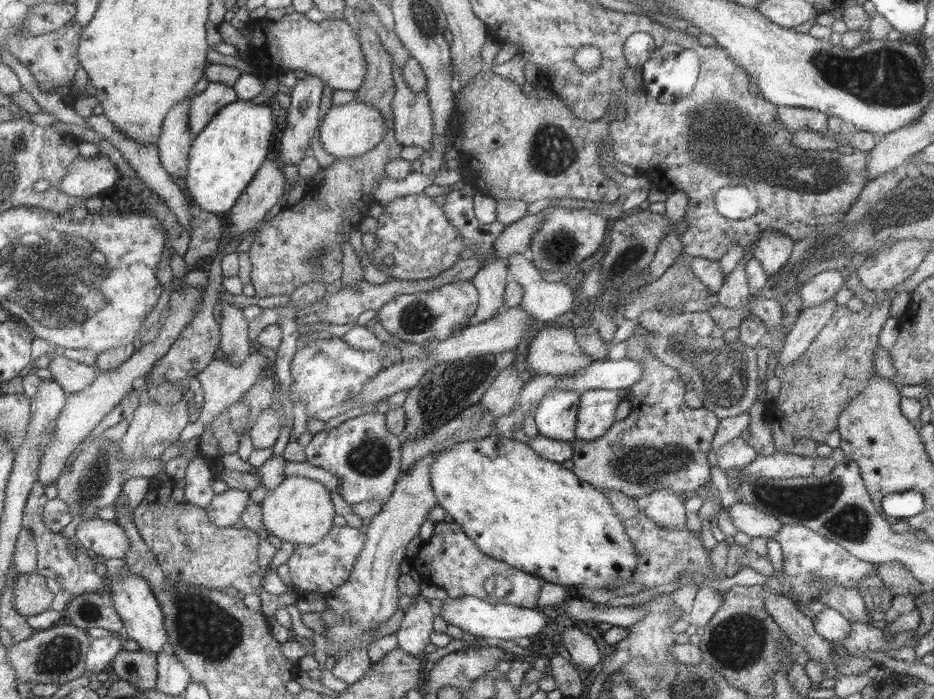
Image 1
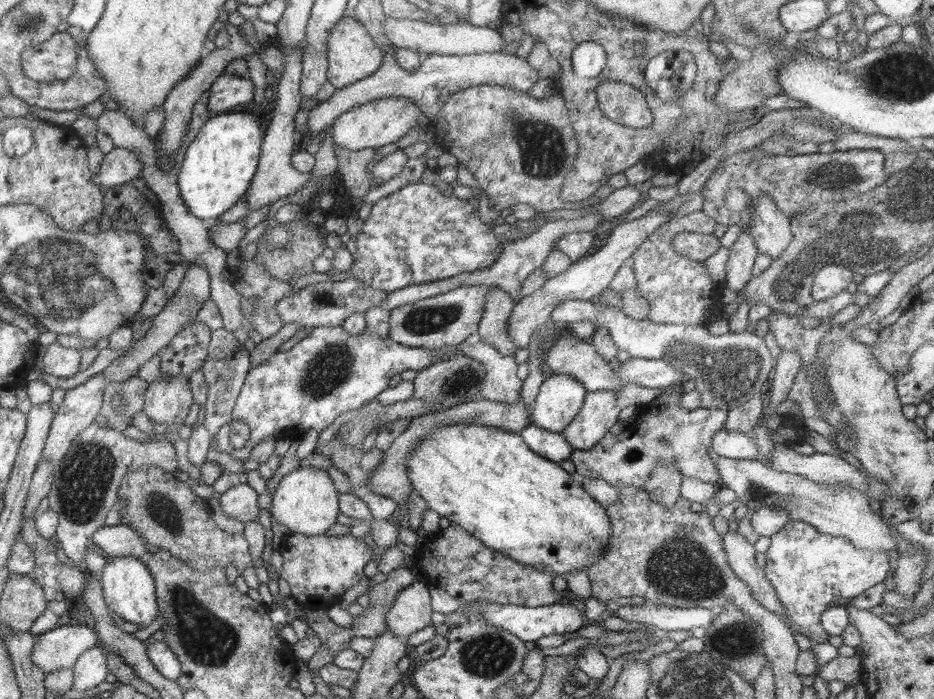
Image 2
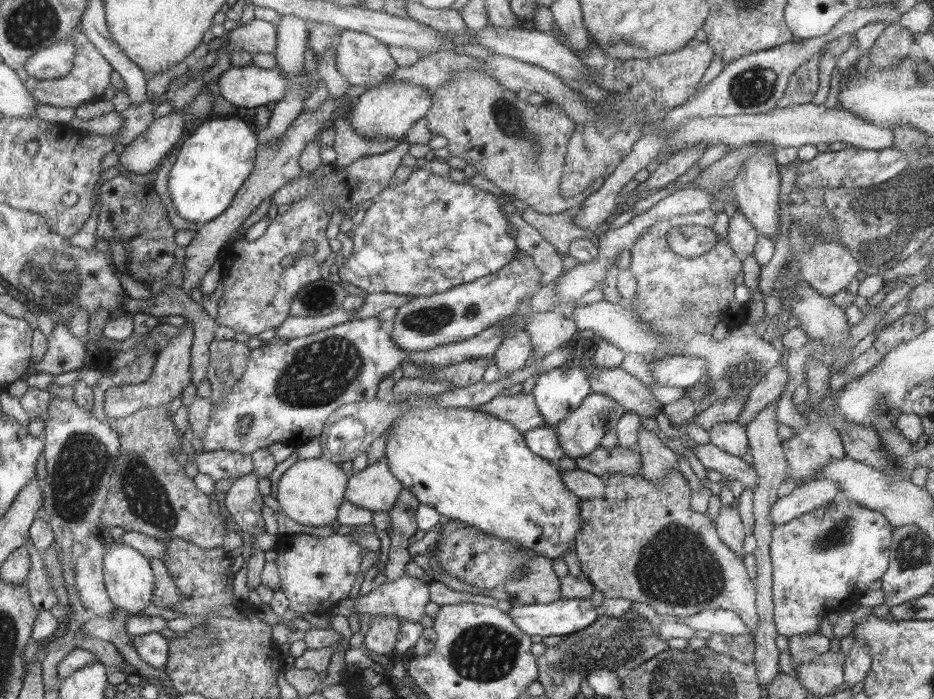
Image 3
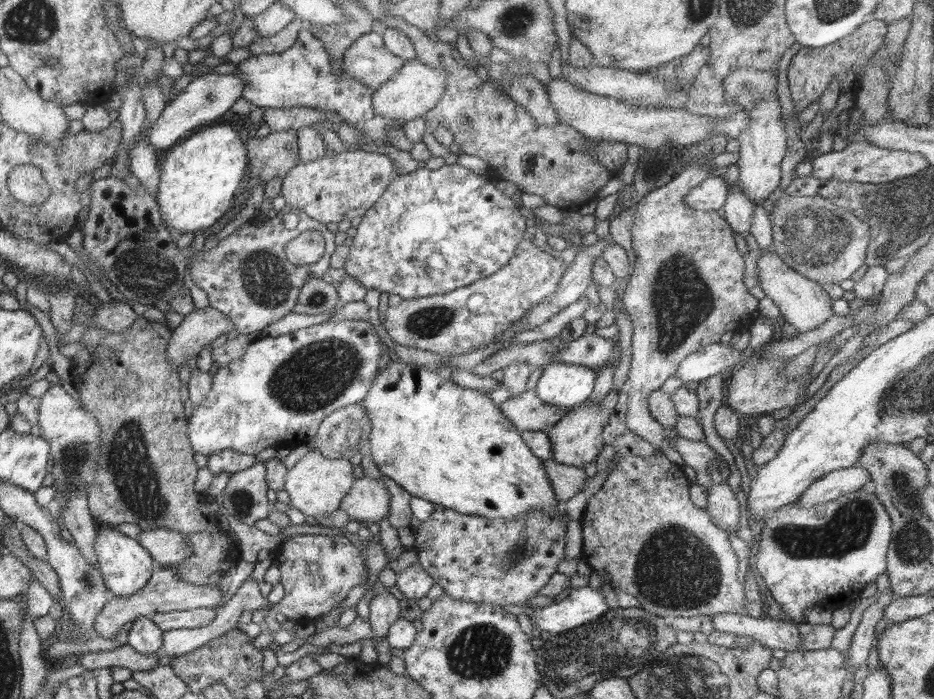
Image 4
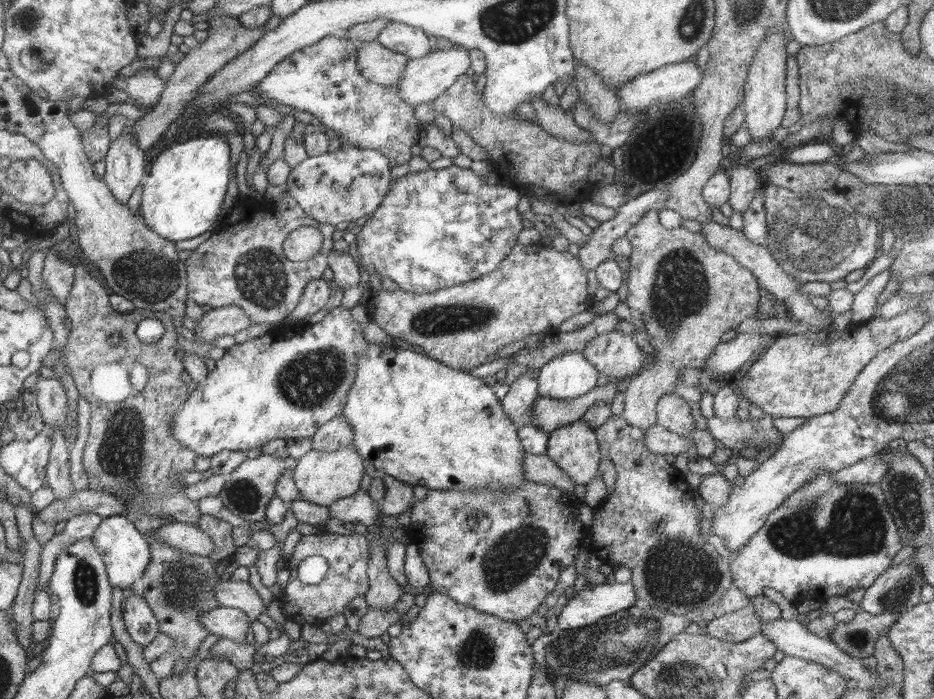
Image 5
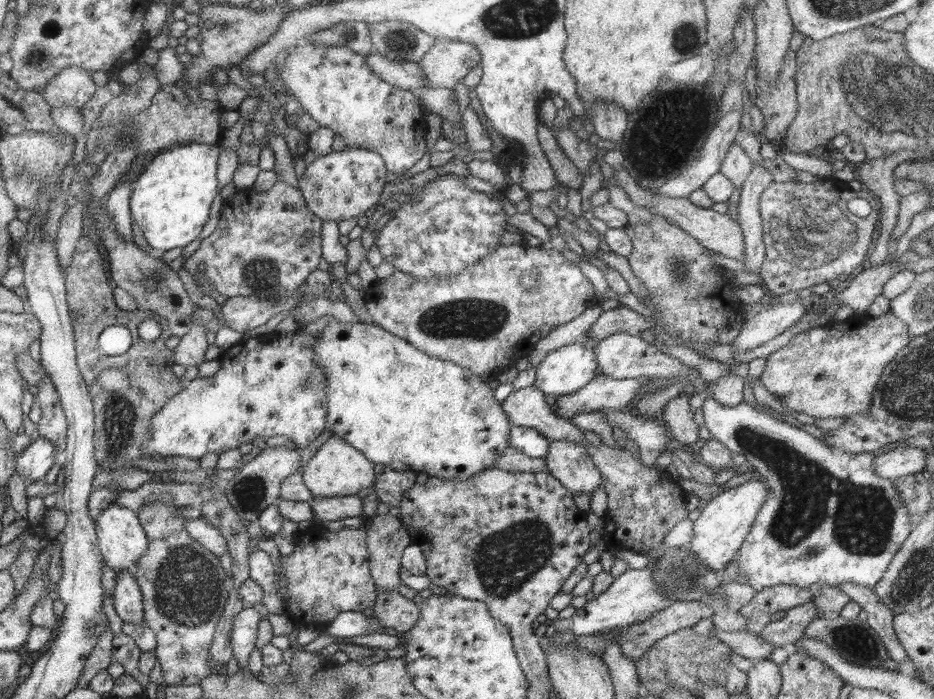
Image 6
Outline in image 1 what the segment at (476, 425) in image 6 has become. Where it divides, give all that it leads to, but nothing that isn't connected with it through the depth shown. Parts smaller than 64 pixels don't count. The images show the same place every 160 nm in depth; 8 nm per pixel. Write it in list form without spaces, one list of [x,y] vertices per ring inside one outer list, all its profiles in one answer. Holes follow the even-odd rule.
[[[490,434],[486,438],[467,440],[444,448],[432,466],[432,485],[436,491],[441,507],[452,516],[452,520],[476,543],[476,546],[486,555],[509,564],[512,568],[522,570],[537,576],[543,582],[552,582],[560,586],[578,586],[578,588],[608,589],[617,581],[629,582],[638,564],[638,551],[630,540],[624,526],[624,519],[614,510],[613,504],[605,493],[593,487],[585,479],[578,478],[574,471],[566,469],[561,463],[542,458],[533,447],[518,442],[514,438],[504,438]]]

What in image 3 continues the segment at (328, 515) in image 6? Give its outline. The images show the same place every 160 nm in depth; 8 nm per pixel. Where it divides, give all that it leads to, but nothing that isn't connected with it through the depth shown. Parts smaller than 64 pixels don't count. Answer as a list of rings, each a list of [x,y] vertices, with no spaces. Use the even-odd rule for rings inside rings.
[[[384,457],[349,477],[345,500],[372,512],[388,512],[402,489],[402,483],[392,474]]]

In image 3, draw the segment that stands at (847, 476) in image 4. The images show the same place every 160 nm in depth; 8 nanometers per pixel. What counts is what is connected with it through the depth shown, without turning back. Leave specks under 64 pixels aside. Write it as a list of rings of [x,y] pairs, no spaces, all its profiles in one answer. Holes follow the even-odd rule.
[[[814,480],[796,486],[792,493],[780,497],[769,514],[774,525],[786,524],[800,515],[820,508],[825,502],[840,499],[842,490],[833,480]]]

